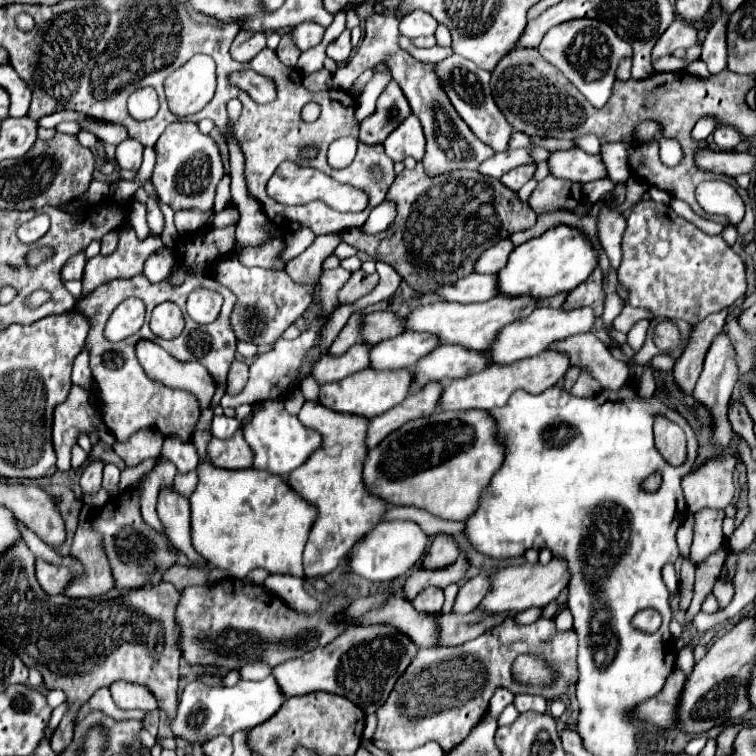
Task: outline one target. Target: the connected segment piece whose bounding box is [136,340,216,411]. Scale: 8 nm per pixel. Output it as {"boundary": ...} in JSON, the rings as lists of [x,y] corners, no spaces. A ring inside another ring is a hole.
{"boundary":[[[140,340],[136,344],[136,356],[152,380],[170,388],[182,386],[182,390],[190,390],[198,398],[201,411],[210,406],[216,384],[200,362],[180,362],[150,340]]]}

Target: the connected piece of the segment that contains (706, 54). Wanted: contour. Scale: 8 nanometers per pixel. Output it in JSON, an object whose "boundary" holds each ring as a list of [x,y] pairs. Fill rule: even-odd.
{"boundary":[[[722,12],[720,20],[714,22],[714,26],[708,30],[708,34],[702,42],[700,60],[706,62],[710,74],[718,74],[726,68],[726,36],[724,36],[726,22],[728,22],[728,14]]]}

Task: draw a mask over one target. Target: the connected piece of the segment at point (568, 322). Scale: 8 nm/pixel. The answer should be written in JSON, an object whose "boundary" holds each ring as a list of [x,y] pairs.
{"boundary":[[[588,306],[574,308],[574,310],[538,308],[536,312],[532,312],[532,316],[524,318],[524,320],[518,320],[516,324],[508,324],[500,332],[496,342],[488,348],[490,350],[490,362],[494,362],[494,364],[510,364],[510,362],[516,362],[516,360],[522,360],[522,358],[538,356],[540,352],[546,352],[554,342],[566,340],[568,336],[590,332],[594,328],[594,322],[596,322],[596,314]]]}

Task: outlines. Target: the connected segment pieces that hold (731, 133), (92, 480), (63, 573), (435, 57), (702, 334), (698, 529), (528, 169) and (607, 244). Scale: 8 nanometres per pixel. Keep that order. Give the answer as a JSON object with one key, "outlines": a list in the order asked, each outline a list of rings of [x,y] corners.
{"outlines":[[[[718,126],[714,132],[714,142],[718,144],[720,150],[732,150],[740,140],[742,134],[738,134],[738,130],[732,126]]],[[[92,460],[92,462],[84,468],[82,478],[80,478],[80,486],[82,486],[82,492],[84,492],[84,494],[96,494],[96,492],[100,490],[102,468],[104,468],[104,464],[98,462],[98,460]]],[[[36,560],[36,578],[40,580],[40,586],[44,588],[44,592],[52,594],[60,594],[64,592],[64,588],[72,582],[72,576],[68,570],[56,568],[52,564],[46,564],[44,560]]],[[[400,35],[399,46],[409,52],[415,59],[422,62],[437,63],[451,56],[454,52],[452,48],[434,46],[432,48],[416,48],[409,38]]],[[[728,308],[706,316],[702,322],[694,324],[690,330],[686,348],[674,364],[674,378],[688,394],[692,394],[692,390],[694,390],[694,384],[702,372],[706,350],[710,348],[714,336],[718,332],[722,332],[722,328],[726,324],[726,316],[728,316]]],[[[700,510],[694,514],[694,542],[688,554],[688,560],[692,564],[702,564],[710,554],[724,548],[724,534],[722,534],[722,510]]],[[[534,164],[518,166],[518,168],[510,170],[510,172],[506,172],[506,174],[500,178],[500,182],[502,182],[506,188],[510,188],[510,190],[518,192],[518,190],[520,190],[520,188],[522,188],[530,178],[532,178],[534,170],[536,170],[536,166],[534,166]]],[[[603,205],[598,210],[598,238],[614,270],[618,270],[618,264],[622,262],[622,234],[624,234],[622,220],[624,220],[622,214],[610,210],[609,205]]]]}

